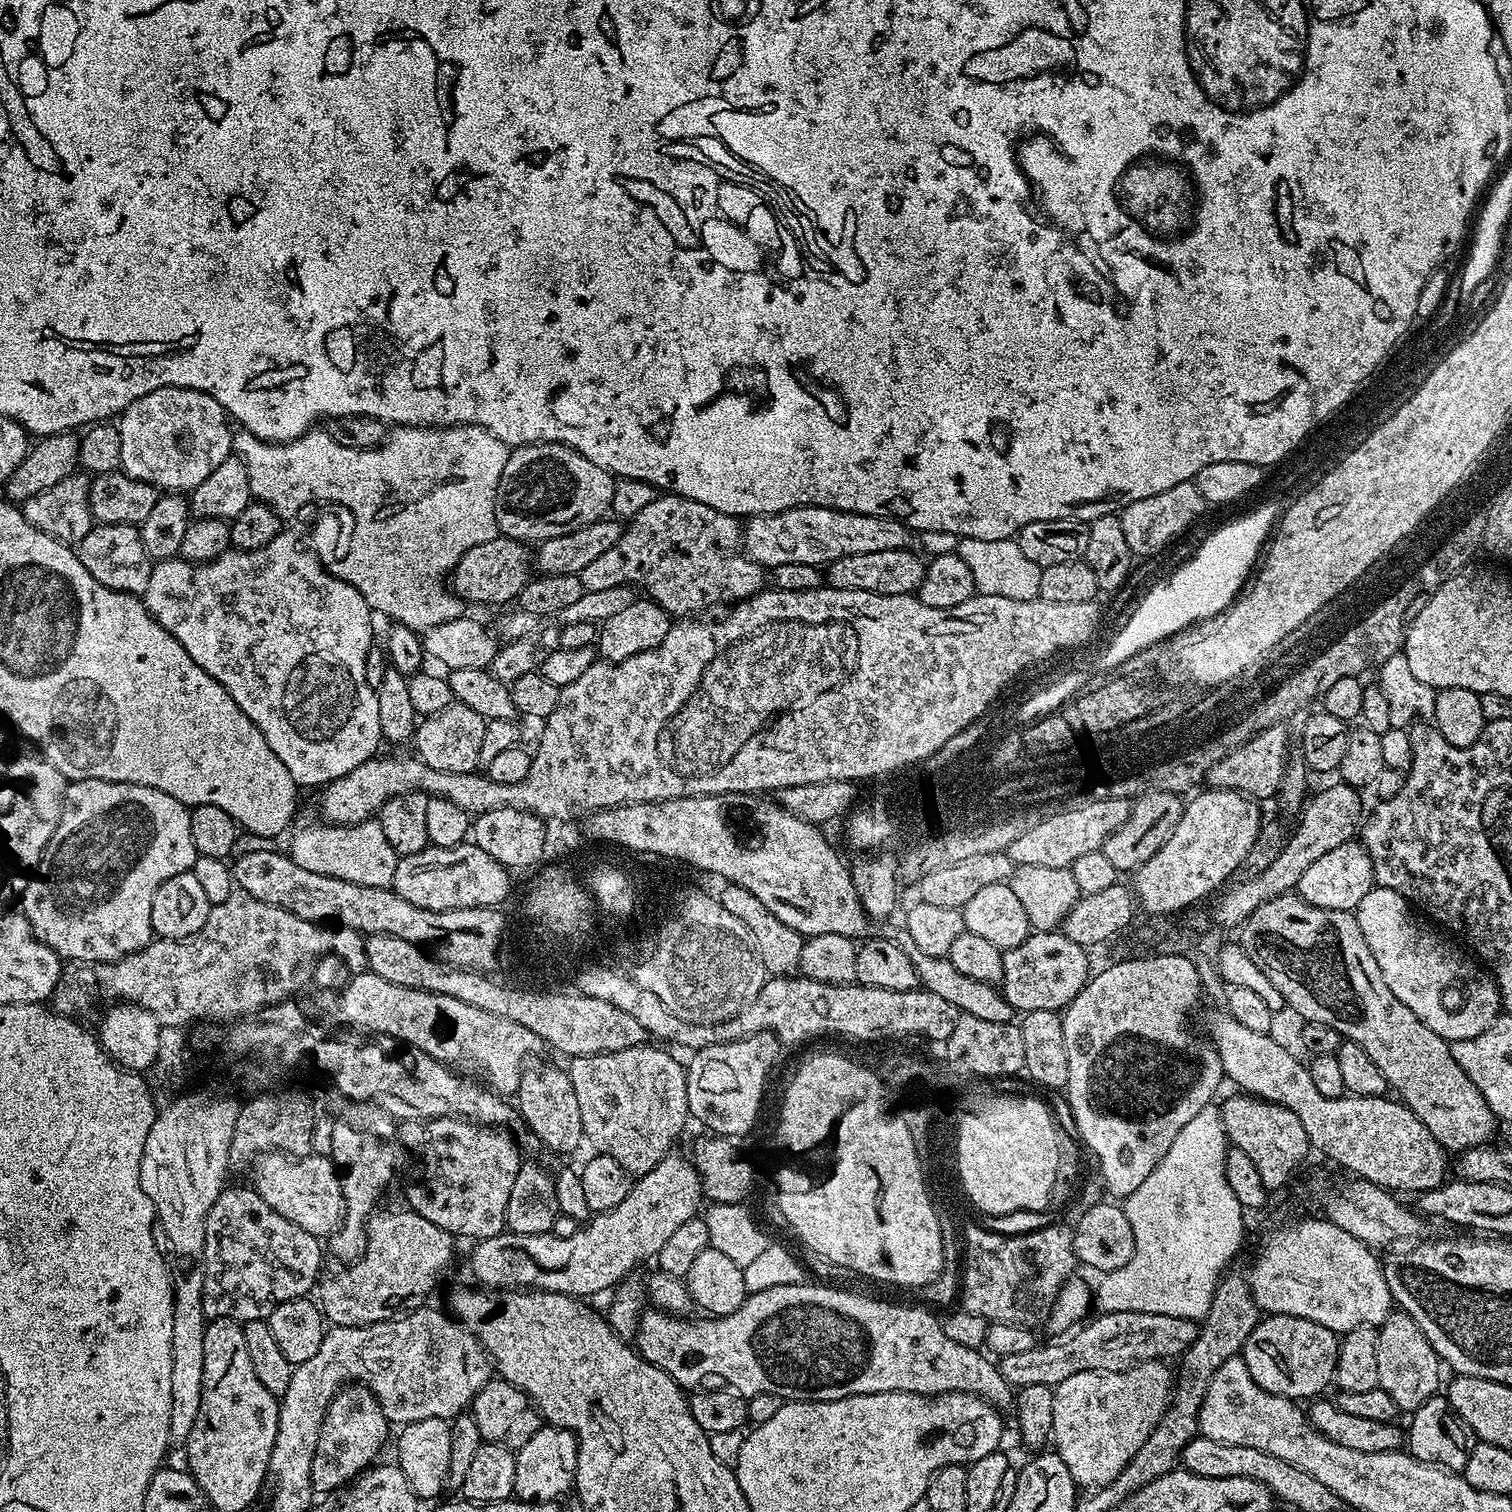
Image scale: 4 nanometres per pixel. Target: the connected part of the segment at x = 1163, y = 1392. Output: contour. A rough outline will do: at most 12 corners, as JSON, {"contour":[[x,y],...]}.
{"contour":[[1169,1365],[1052,1389],[1051,1443],[1077,1489],[1104,1488],[1172,1399]]}

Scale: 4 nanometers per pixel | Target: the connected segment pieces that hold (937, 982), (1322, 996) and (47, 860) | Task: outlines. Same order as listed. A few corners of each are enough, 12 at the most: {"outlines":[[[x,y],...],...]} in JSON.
{"outlines":[[[903,930],[896,945],[924,991],[957,1013],[1013,1023],[997,985],[961,974],[947,956],[924,954]],[[1258,906],[1240,947],[1301,1021],[1358,1042],[1445,1150],[1498,1121],[1394,998],[1352,912]],[[73,780],[19,897],[61,961],[152,943],[189,805]]]}

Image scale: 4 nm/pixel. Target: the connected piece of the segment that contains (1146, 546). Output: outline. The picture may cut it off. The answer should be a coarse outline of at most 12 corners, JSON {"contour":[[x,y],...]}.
{"contour":[[1191,480],[1119,509],[1136,558],[1162,551],[1206,511]]}

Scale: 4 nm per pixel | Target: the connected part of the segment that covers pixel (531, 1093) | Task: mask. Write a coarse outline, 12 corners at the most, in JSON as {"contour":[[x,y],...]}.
{"contour":[[529,1067],[514,1100],[545,1149],[582,1144],[582,1113],[563,1067]]}

